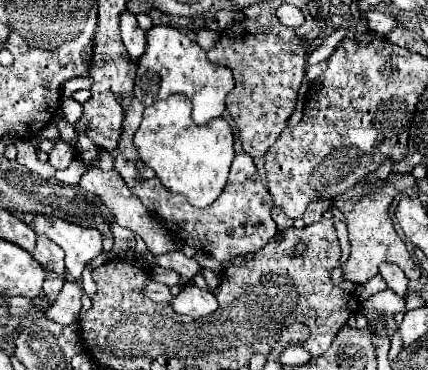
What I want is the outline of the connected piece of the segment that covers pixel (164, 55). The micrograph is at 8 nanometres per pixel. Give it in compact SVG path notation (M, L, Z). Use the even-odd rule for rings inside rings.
M153 25L147 31L147 51L137 61L137 75L133 93L143 105L153 105L159 99L167 99L173 93L183 93L193 103L193 121L205 125L207 121L223 115L225 95L233 89L235 81L229 69L211 63L207 53L191 41L185 33L169 25Z

